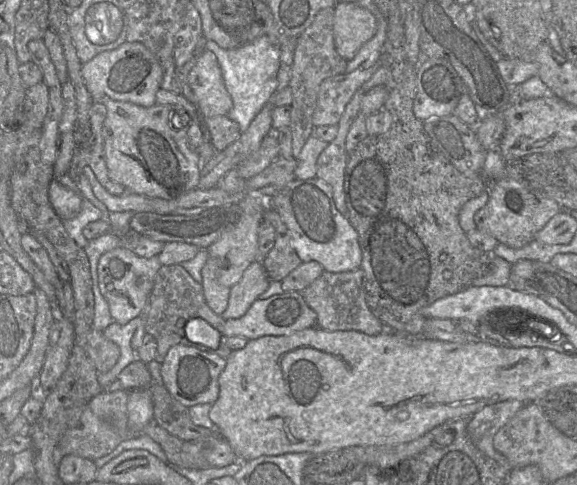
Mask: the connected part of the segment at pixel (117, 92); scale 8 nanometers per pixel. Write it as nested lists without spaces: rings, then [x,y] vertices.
[[[125,41],[117,48],[101,52],[83,63],[81,75],[93,102],[109,98],[148,108],[156,104],[156,92],[161,88],[163,70],[156,56],[142,43]]]

